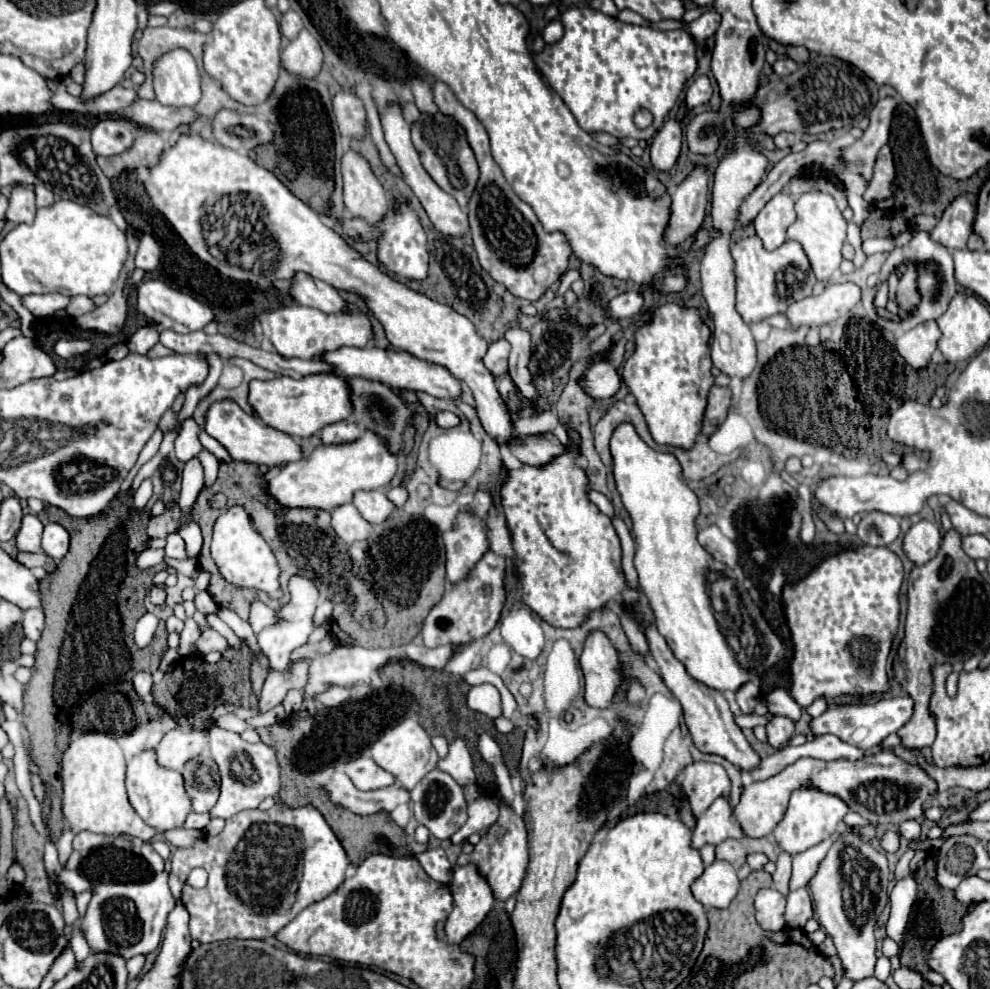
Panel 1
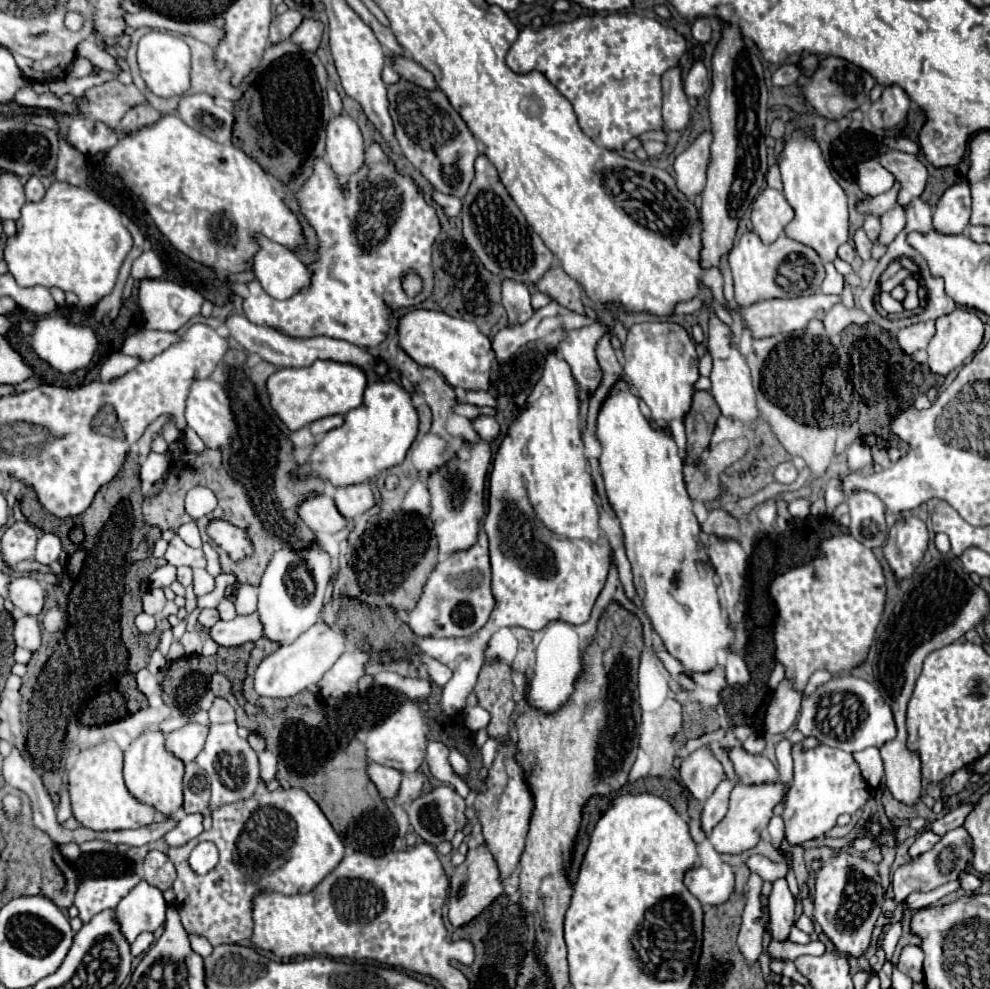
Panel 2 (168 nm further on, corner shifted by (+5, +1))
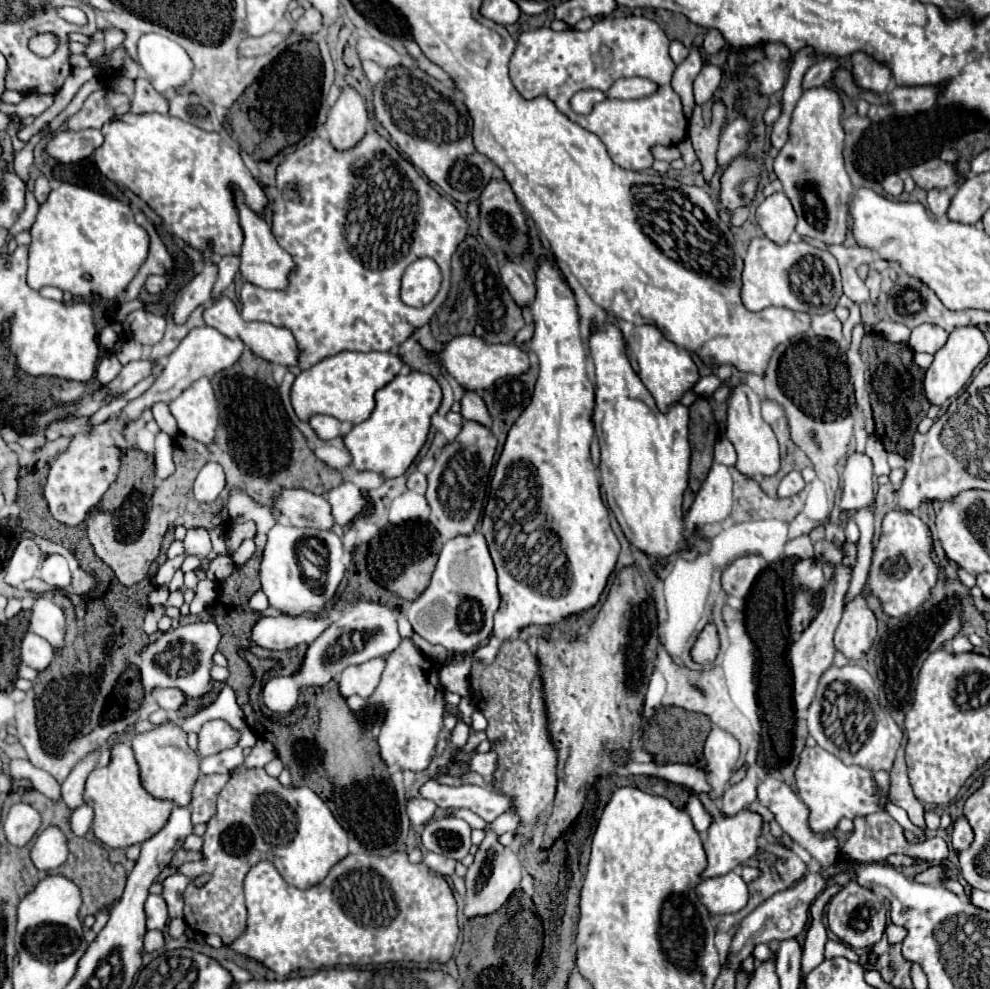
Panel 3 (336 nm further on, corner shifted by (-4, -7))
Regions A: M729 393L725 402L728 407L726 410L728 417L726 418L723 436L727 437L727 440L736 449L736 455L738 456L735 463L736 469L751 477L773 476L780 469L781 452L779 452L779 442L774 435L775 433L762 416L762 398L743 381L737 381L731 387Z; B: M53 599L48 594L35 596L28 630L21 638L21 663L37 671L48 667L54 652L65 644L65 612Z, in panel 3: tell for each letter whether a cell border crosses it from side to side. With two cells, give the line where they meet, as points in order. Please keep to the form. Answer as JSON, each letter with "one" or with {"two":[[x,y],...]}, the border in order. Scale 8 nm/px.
{"A":"one","B":{"two":[[28,630],[41,635],[55,650]]}}

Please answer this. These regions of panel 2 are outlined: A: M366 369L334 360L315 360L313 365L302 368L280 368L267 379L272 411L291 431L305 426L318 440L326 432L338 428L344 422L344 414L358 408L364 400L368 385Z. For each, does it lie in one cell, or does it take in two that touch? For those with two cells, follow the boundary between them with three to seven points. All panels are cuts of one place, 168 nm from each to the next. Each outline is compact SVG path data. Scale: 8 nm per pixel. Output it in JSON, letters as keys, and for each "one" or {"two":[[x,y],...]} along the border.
{"A":{"two":[[343,415],[334,414],[319,417],[307,425]]}}

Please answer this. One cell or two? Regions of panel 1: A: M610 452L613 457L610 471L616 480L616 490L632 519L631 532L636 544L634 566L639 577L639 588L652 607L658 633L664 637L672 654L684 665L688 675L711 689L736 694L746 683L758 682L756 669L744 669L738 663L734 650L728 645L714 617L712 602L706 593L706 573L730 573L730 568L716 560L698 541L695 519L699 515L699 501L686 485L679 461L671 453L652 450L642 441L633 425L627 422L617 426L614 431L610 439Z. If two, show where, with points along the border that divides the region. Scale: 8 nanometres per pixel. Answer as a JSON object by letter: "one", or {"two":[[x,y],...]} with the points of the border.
{"A":"one"}

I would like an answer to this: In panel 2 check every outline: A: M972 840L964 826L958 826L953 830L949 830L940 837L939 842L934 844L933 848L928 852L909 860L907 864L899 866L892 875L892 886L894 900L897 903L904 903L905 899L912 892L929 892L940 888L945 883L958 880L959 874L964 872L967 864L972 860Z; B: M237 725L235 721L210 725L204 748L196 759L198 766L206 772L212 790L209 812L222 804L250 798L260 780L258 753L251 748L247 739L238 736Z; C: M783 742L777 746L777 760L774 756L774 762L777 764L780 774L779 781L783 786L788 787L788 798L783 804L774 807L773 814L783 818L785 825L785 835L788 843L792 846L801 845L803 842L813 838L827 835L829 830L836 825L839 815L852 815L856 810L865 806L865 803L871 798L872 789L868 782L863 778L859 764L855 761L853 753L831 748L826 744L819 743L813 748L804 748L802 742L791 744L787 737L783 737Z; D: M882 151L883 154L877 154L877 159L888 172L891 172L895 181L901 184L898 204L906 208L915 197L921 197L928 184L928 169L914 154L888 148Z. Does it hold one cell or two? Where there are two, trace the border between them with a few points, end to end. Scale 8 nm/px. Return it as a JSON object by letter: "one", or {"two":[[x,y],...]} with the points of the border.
{"A":"one","B":"one","C":{"two":[[792,744],[790,756],[793,760],[793,779],[789,785]]},"D":"one"}

